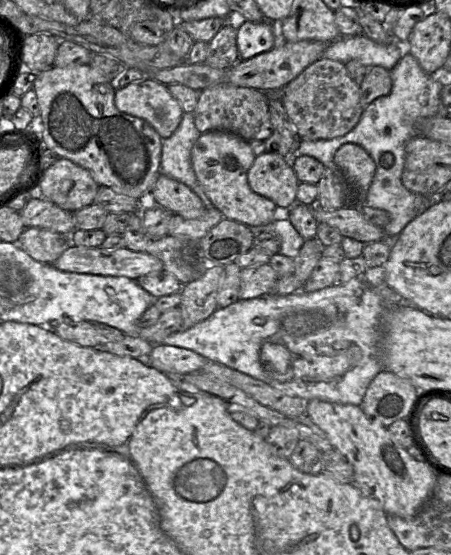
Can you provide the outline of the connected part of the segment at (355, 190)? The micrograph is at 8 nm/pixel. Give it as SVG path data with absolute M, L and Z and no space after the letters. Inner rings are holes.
M346 143L336 151L334 166L342 173L351 189L349 205L364 204L364 195L376 173L376 164L369 153L357 144Z

